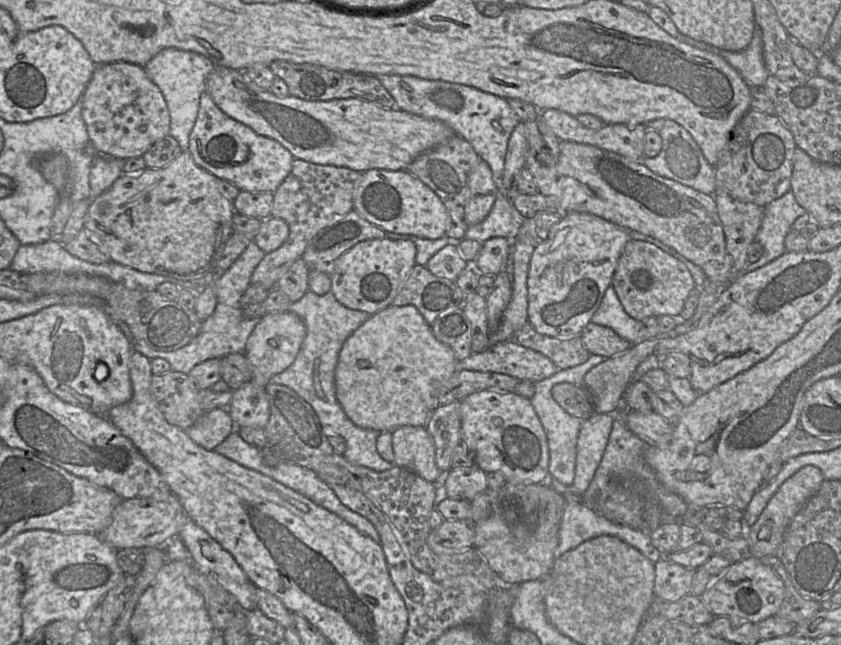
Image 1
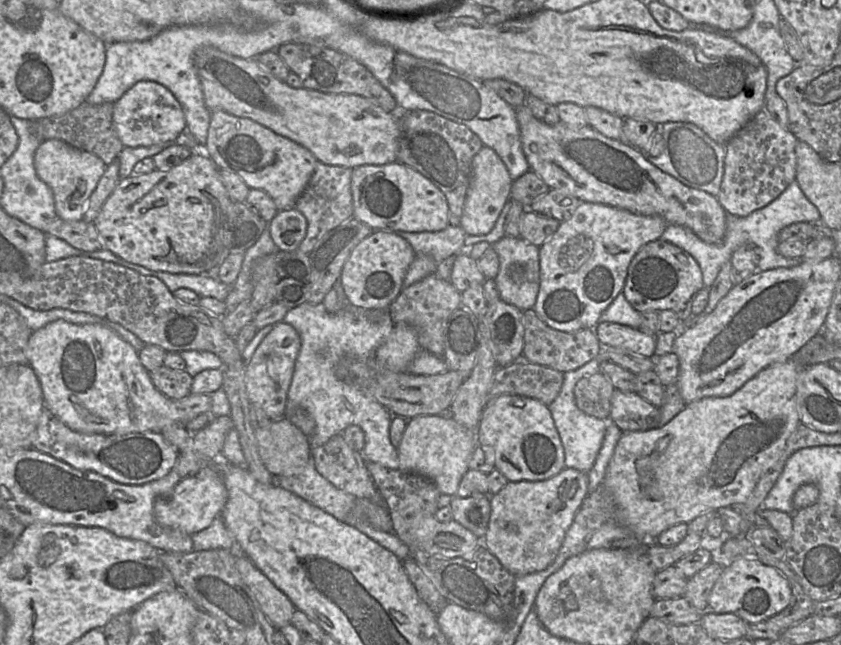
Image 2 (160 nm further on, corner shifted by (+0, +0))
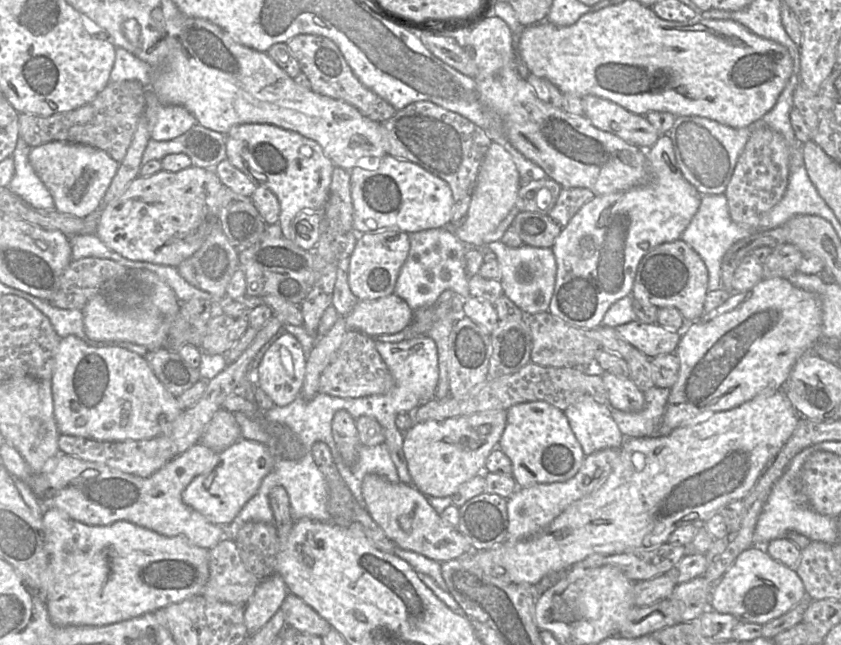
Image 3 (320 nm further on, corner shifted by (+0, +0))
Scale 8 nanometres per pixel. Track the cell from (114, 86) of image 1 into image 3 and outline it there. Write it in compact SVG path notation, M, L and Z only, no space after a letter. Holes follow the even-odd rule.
M162 105L150 130L150 137L156 141L171 140L188 131L196 123L195 117L183 106Z

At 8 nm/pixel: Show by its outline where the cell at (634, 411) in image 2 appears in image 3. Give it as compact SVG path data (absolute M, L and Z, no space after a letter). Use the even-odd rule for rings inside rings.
M602 372L609 405L624 412L638 412L645 404L643 392L630 377L621 378L609 372Z

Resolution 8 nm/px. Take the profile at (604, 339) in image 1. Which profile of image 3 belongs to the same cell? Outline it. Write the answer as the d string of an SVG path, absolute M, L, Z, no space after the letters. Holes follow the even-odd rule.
M637 319L615 329L623 339L649 359L674 353L681 339L678 331L667 329L658 323L646 324Z

